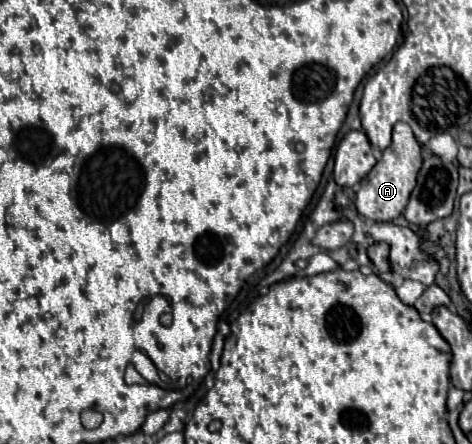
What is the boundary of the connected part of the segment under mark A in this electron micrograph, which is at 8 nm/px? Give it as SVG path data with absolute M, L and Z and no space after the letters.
M396 123L392 131L392 145L382 151L382 157L374 169L360 181L360 191L356 193L356 209L362 217L372 221L394 221L406 207L410 191L416 185L416 175L422 165L420 143L414 139L412 129L406 123Z

